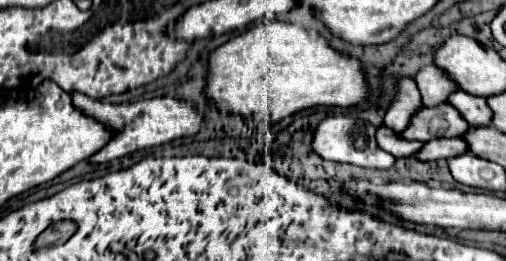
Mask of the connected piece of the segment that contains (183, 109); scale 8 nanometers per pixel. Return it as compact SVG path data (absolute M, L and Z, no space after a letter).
M74 94L72 100L74 100L74 106L82 114L86 112L86 116L92 116L94 120L102 122L110 130L108 144L104 148L100 148L94 156L88 158L92 164L104 164L114 158L132 154L136 150L160 146L160 144L172 142L176 138L194 136L196 132L200 132L200 128L204 124L198 110L194 110L188 102L182 102L176 98L152 98L152 100L140 100L134 104L102 104L88 96Z

